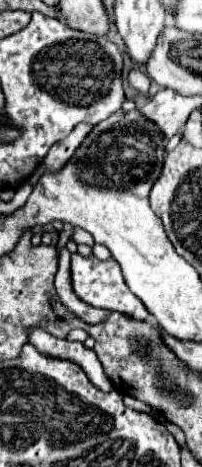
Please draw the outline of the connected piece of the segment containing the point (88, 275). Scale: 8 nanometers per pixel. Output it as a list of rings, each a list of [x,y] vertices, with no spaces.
[[[75,252],[71,256],[71,280],[73,280],[75,294],[83,302],[87,302],[95,308],[111,308],[111,310],[123,312],[123,314],[127,314],[135,320],[147,320],[149,318],[149,312],[145,310],[143,302],[137,300],[137,296],[125,284],[123,274],[121,274],[121,266],[113,258],[103,262],[103,260],[97,260],[97,258],[83,258],[81,254]]]

